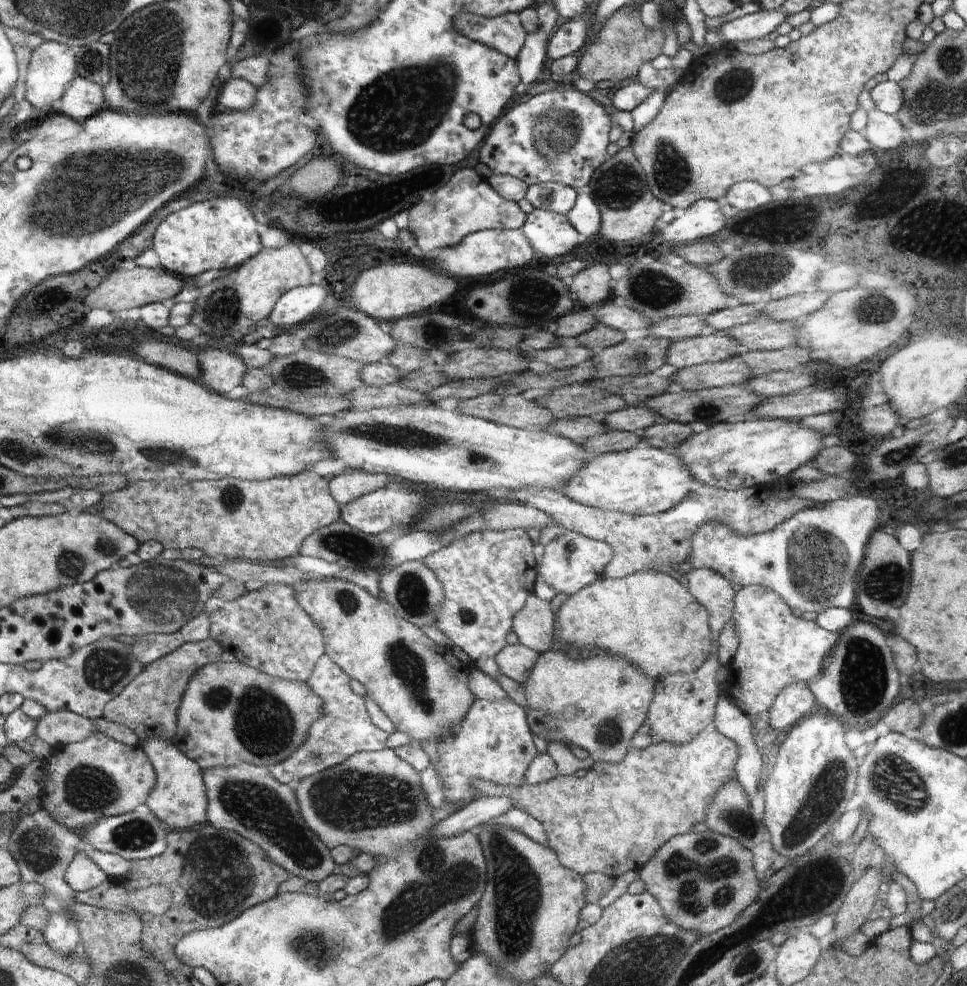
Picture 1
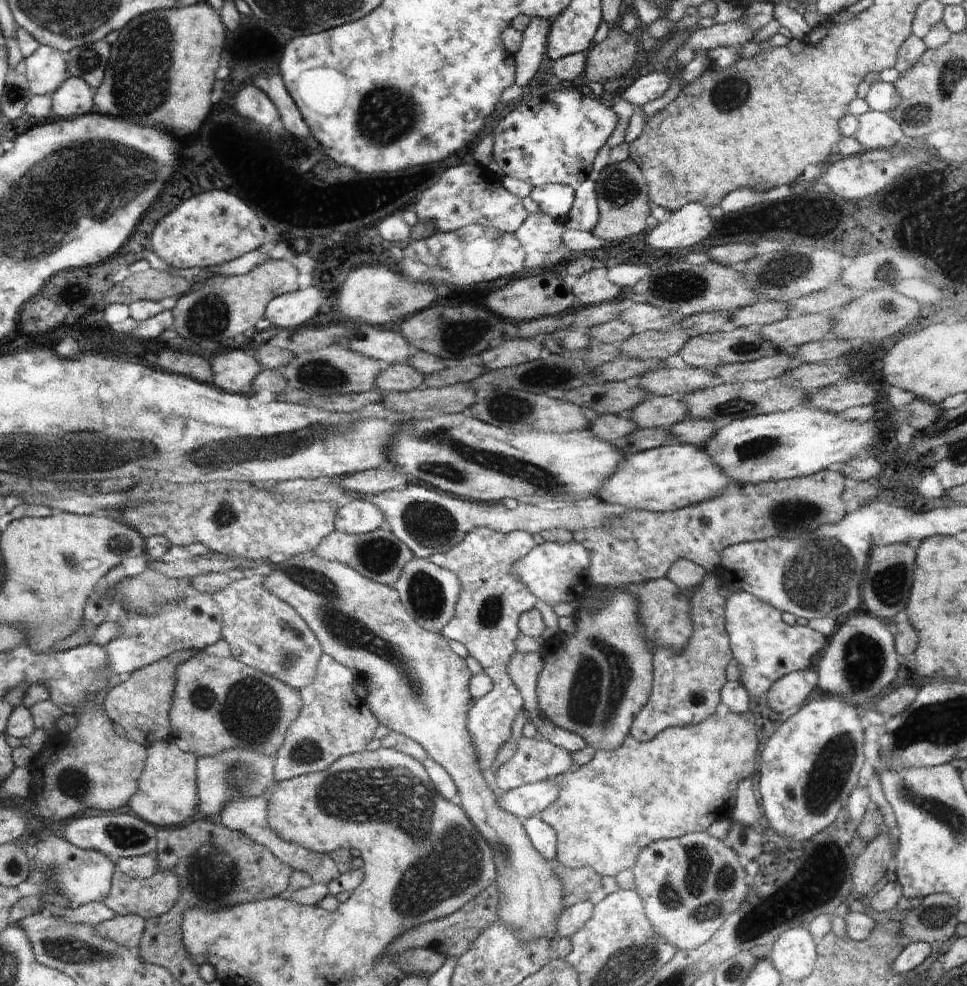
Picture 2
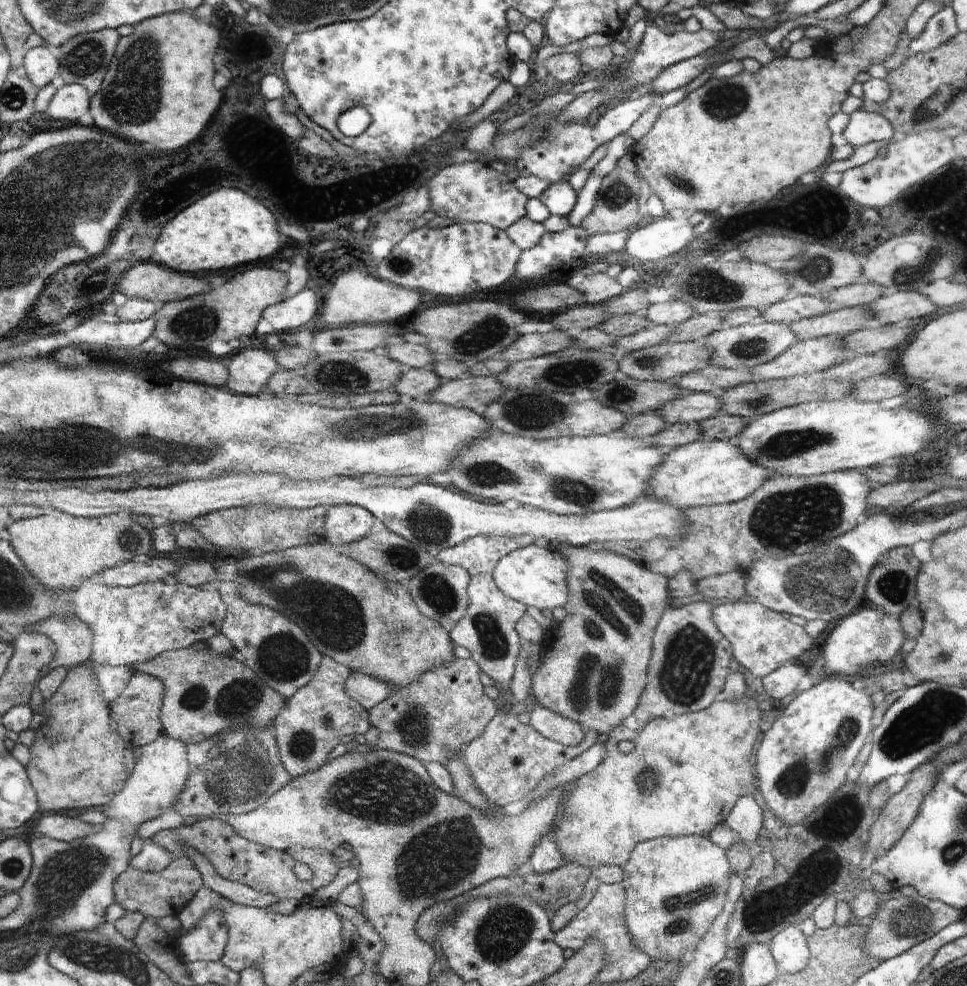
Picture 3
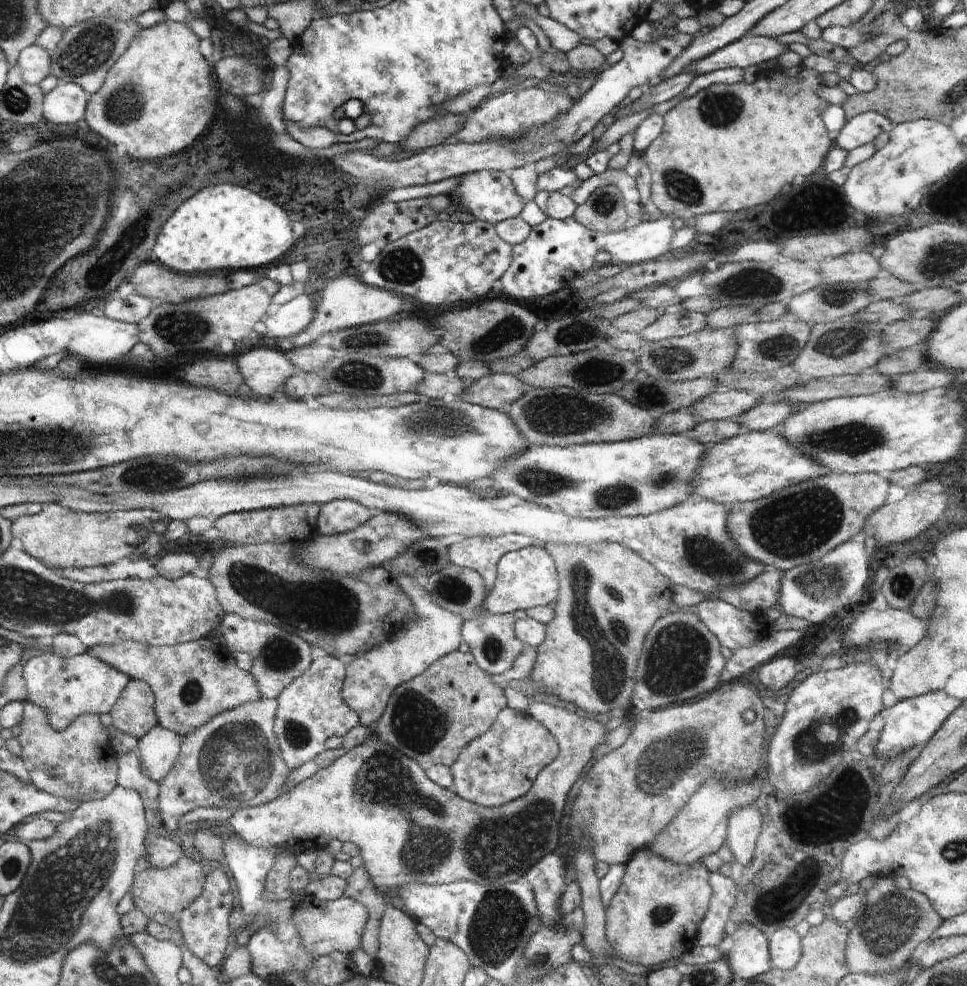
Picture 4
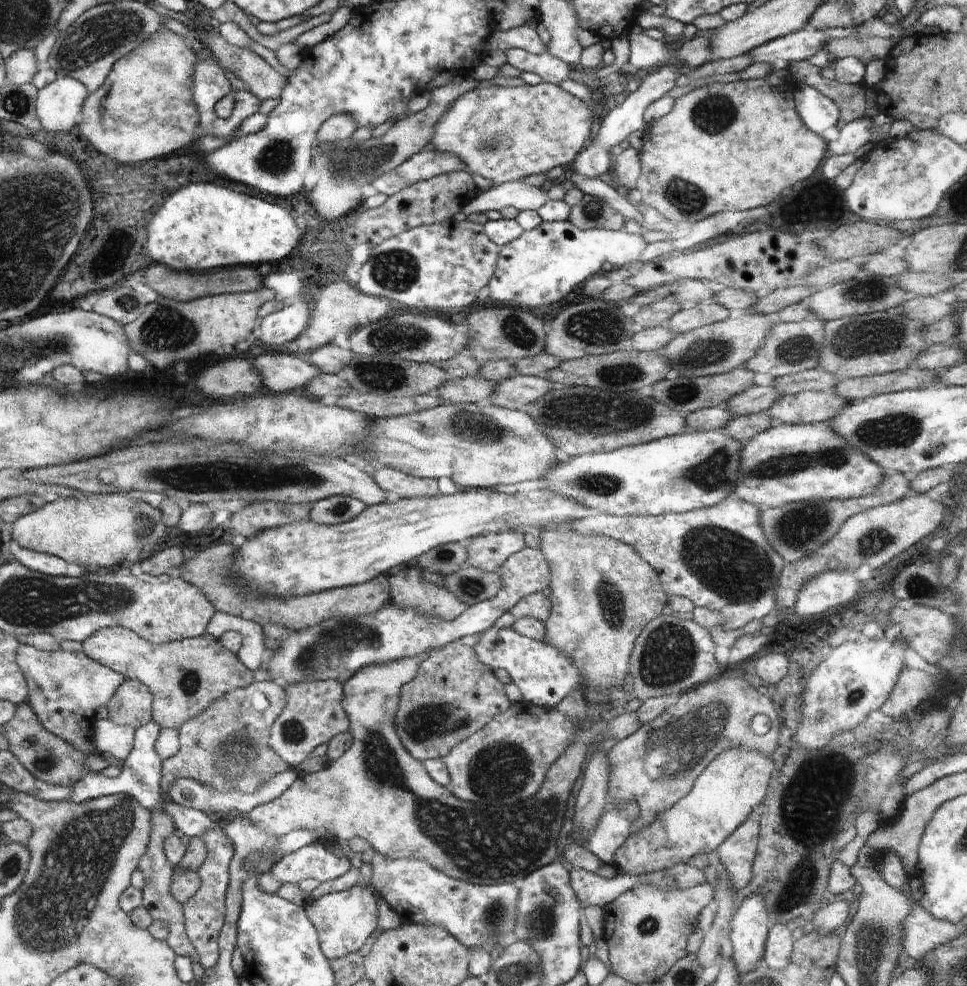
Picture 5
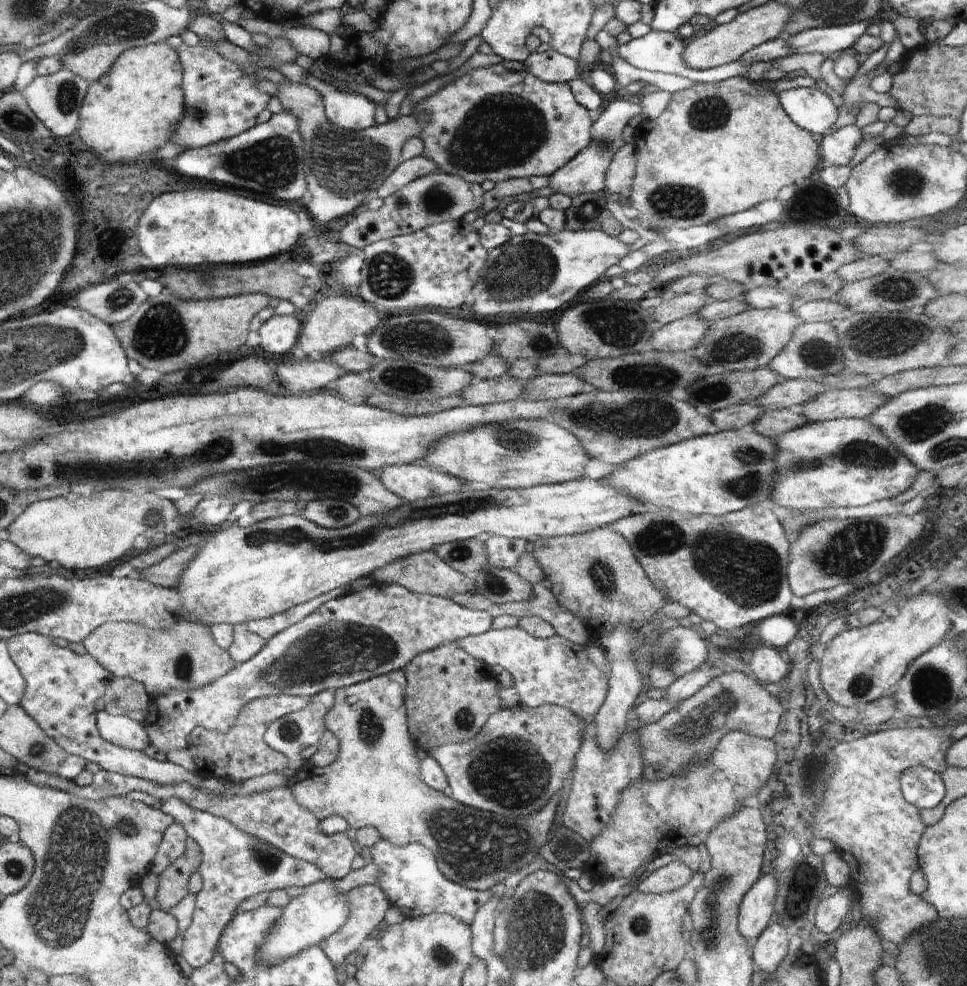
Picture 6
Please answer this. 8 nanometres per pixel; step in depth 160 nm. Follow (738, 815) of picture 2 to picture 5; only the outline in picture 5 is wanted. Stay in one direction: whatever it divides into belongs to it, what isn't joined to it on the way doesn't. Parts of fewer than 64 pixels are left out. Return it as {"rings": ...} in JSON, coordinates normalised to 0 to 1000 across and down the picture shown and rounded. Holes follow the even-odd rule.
{"rings":[[[780,823],[776,825],[775,832],[740,862],[755,887],[758,900],[767,905],[778,890],[780,869],[784,869],[785,844],[785,826]]]}

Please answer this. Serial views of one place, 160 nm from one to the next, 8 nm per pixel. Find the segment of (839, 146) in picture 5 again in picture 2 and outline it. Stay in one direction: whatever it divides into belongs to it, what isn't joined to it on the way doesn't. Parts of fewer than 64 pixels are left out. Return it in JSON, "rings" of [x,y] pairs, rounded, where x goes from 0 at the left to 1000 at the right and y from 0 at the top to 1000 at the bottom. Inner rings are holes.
{"rings":[[[900,112],[886,117],[886,121],[887,132],[882,140],[898,152],[920,152],[936,140],[932,128],[918,115]]]}

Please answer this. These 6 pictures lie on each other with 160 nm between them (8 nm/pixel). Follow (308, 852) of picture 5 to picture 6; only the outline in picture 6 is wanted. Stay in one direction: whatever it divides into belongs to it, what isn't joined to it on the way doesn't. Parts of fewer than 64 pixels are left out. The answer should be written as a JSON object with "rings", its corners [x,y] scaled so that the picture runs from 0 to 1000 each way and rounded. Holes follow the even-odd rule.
{"rings":[[[134,802],[128,808],[147,812],[179,827],[182,834],[187,835],[196,850],[207,858],[208,876],[204,883],[209,889],[210,898],[205,907],[202,907],[199,935],[190,946],[186,968],[200,983],[212,981],[223,970],[225,953],[253,911],[273,904],[297,902],[298,899],[317,900],[340,890],[325,875],[301,869],[279,855],[246,842],[246,839],[233,830],[201,822],[191,813],[183,810],[168,813],[145,802]]]}

